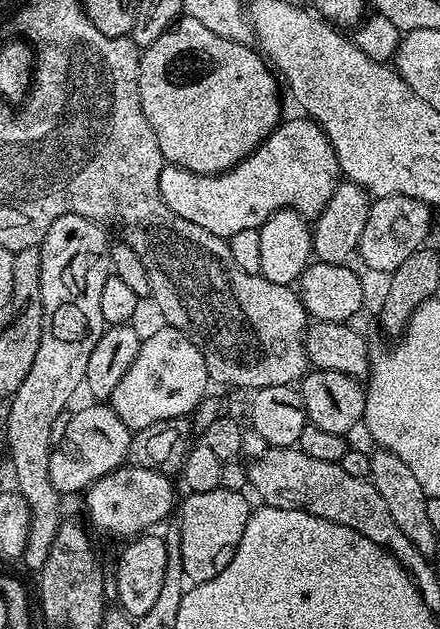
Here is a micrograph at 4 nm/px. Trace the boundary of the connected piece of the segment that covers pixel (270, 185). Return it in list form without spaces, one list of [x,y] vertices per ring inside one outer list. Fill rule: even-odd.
[[[282,119],[250,156],[214,176],[165,167],[159,174],[163,202],[179,218],[222,238],[239,234],[239,230],[260,229],[280,208],[292,208],[300,216],[316,218],[336,190],[341,168],[325,131],[311,119],[300,119]]]

